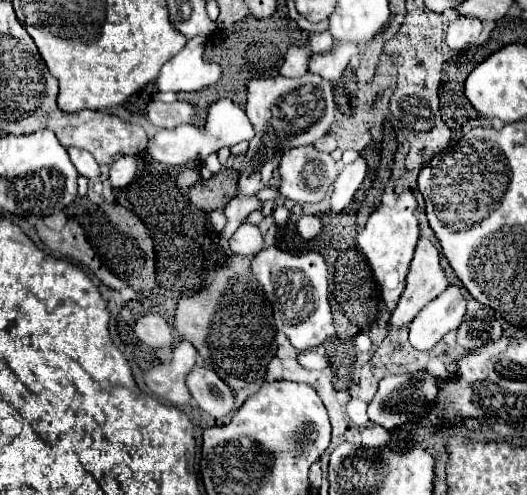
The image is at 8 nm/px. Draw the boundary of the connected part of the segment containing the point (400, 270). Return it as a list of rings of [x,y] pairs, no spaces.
[[[401,193],[395,207],[377,207],[363,231],[357,235],[357,247],[365,255],[373,279],[381,289],[383,311],[393,311],[401,293],[405,289],[405,277],[409,273],[409,261],[413,259],[413,251],[419,239],[419,221],[417,221],[417,199],[411,193]]]

